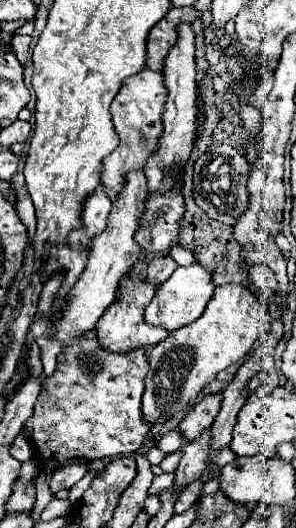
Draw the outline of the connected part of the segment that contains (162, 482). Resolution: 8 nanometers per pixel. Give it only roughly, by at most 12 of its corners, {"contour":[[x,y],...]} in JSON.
{"contour":[[173,474],[155,476],[151,494],[157,494],[161,488],[169,488],[175,482]]}

